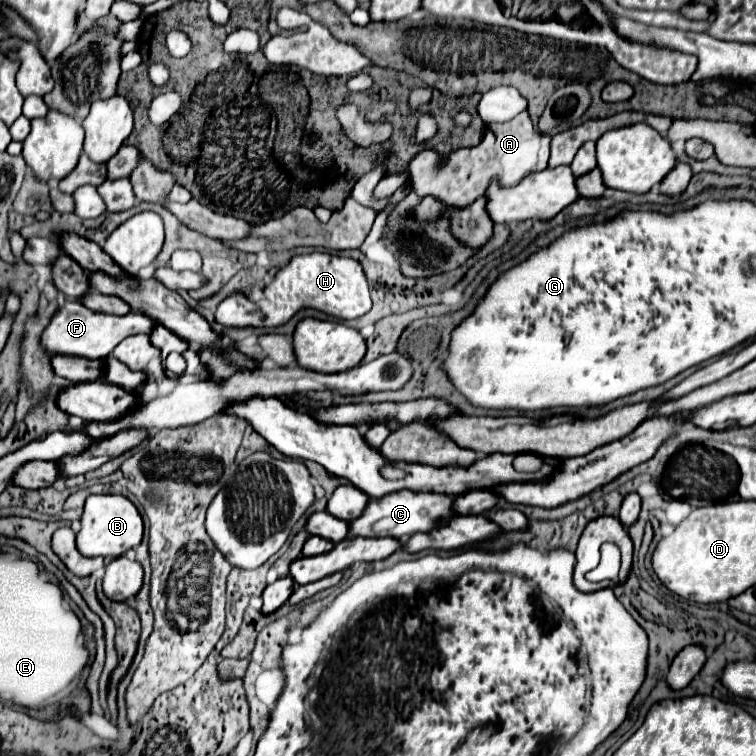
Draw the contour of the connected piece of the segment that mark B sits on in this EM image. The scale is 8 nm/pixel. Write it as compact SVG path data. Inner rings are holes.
M95 494L85 502L85 510L81 516L81 530L77 532L77 550L83 556L103 556L115 558L123 556L129 548L135 548L143 536L143 520L125 496L115 494Z

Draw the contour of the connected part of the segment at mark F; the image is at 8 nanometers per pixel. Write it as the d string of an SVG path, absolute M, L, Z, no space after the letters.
M67 300L63 306L57 308L49 326L43 330L41 346L49 356L61 354L61 356L81 356L81 358L97 360L97 358L109 356L113 348L127 336L139 334L139 332L149 334L151 328L153 328L153 320L141 312L131 312L127 316L111 316L111 314L93 312L77 300L73 302Z

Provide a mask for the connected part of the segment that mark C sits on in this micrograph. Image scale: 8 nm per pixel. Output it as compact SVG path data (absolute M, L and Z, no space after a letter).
M401 490L379 500L369 500L365 512L349 524L349 530L353 536L391 536L405 542L409 536L413 536L413 532L429 532L429 528L437 528L437 524L449 516L455 516L453 496Z

